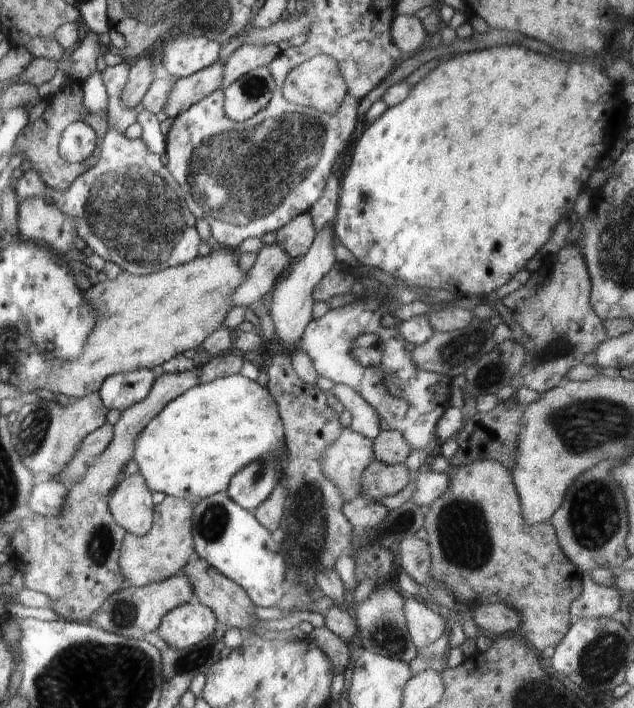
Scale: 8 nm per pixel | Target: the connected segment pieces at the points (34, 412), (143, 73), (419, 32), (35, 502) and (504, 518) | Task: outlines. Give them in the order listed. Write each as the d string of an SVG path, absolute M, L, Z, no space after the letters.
M99 391L73 400L67 406L60 405L54 397L46 394L41 394L38 400L44 400L46 406L36 402L27 403L17 412L16 420L9 425L11 441L14 443L21 463L28 470L35 474L48 472L54 476L72 460L86 436L107 422L106 414L109 410L102 402Z
M146 54L131 62L129 79L122 93L122 100L126 106L136 107L146 94L150 85L156 80L153 62Z
M416 15L396 16L391 24L391 35L392 42L402 52L414 52L421 44L429 40L429 34L423 22Z
M51 480L35 485L29 498L29 507L42 518L59 517L63 514L63 506L68 490L60 482Z
M490 459L475 460L467 465L450 466L448 470L450 482L448 488L427 508L425 509L425 521L422 534L425 536L431 550L431 573L432 577L442 581L451 591L458 596L464 603L469 602L503 602L511 607L517 608L522 615L521 626L516 630L517 636L522 637L525 642L536 652L541 652L547 646L556 646L564 635L568 632L571 625L570 605L575 598L580 596L583 589L583 576L574 566L574 563L564 554L559 545L556 533L549 521L528 524L522 519L520 501L518 493L510 472L500 462Z

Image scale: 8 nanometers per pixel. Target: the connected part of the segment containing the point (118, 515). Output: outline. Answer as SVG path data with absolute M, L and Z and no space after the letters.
M140 473L121 477L109 500L114 520L127 533L139 537L152 528L154 507L152 492Z

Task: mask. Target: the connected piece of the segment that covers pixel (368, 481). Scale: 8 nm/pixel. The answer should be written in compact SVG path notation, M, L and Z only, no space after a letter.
M374 460L363 471L359 480L360 490L374 501L398 494L410 482L410 473L405 462L389 465Z

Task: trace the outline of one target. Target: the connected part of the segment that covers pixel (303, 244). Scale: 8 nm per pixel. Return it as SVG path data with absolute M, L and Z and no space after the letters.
M305 211L278 229L276 244L280 245L292 259L298 260L308 252L315 236L312 217L309 211Z

